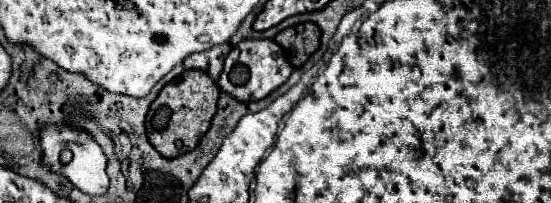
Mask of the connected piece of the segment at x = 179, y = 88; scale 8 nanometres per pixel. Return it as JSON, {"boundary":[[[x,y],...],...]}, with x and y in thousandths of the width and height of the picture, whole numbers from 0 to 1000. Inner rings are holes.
{"boundary":[[[341,340],[334,350],[327,379],[319,379],[316,399],[309,399],[279,488],[279,507],[272,517],[272,557],[269,557],[269,596],[265,596],[265,645],[269,645],[269,685],[279,714],[283,744],[290,744],[298,773],[323,773],[330,754],[348,744],[363,675],[377,645],[381,596],[392,557],[392,507],[399,478],[399,429],[392,419],[392,399],[385,379],[377,379],[370,350],[363,340]],[[301,522],[312,552],[319,557],[319,586],[312,606],[312,557],[309,557],[309,596],[301,626],[287,635],[276,616],[276,576],[290,527]]]}

